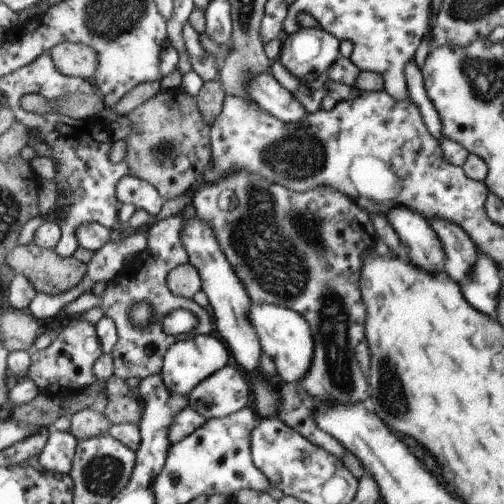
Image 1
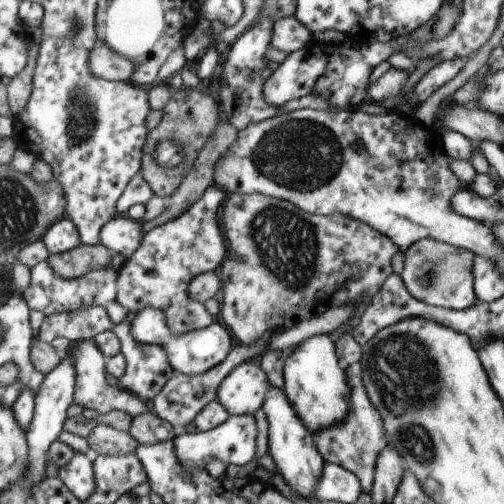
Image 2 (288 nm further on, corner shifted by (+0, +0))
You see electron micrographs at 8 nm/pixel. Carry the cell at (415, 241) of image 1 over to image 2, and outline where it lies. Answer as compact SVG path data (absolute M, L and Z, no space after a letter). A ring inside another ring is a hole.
M423 238L411 244L403 252L403 256L405 260L403 260L401 278L415 300L447 310L465 310L477 304L473 292L473 258L475 258L473 252L455 248L451 244L433 238Z

